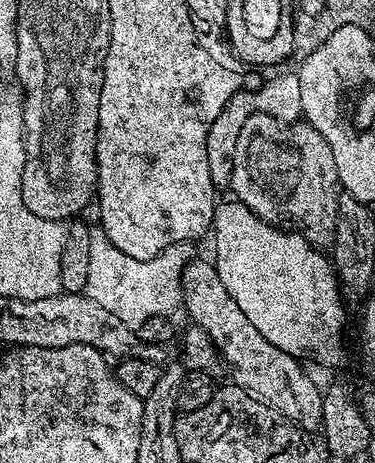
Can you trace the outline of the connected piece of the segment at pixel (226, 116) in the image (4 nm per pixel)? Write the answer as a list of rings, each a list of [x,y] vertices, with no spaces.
[[[293,70],[273,77],[255,92],[248,92],[248,90],[236,92],[218,118],[215,118],[215,122],[211,124],[207,134],[207,158],[214,189],[221,190],[221,188],[230,187],[231,174],[234,170],[235,145],[247,118],[257,113],[263,113],[275,116],[278,123],[294,124],[302,119],[301,112],[302,98],[300,97],[299,78],[296,71]]]

